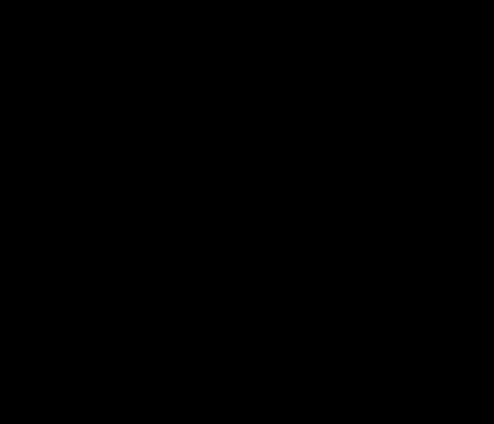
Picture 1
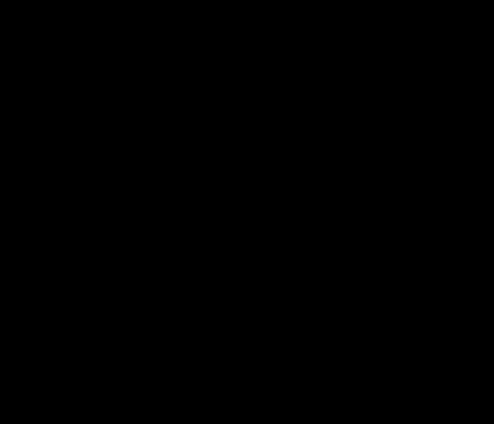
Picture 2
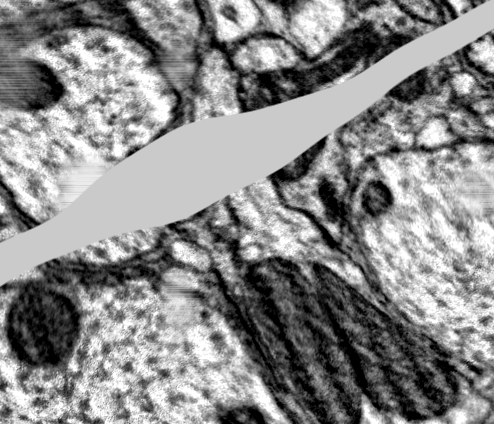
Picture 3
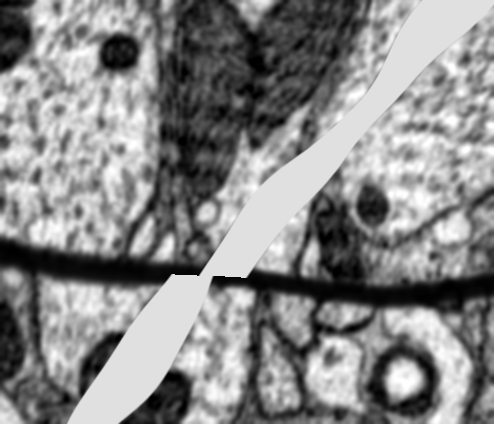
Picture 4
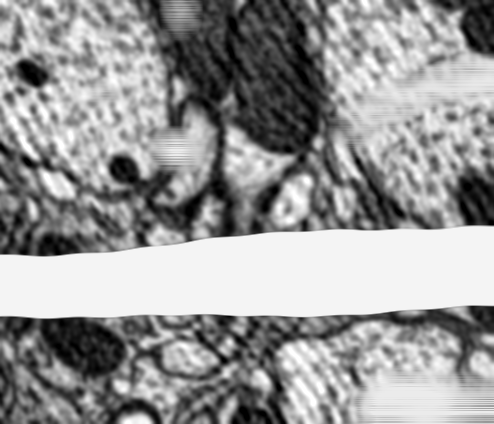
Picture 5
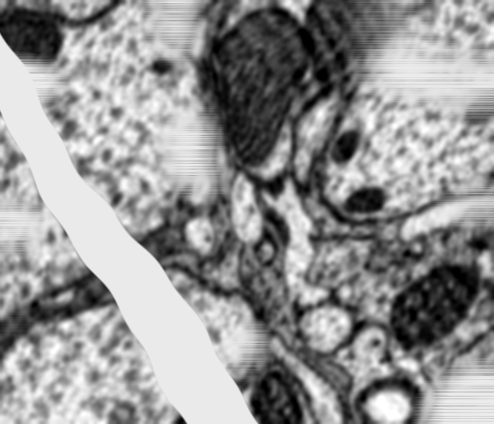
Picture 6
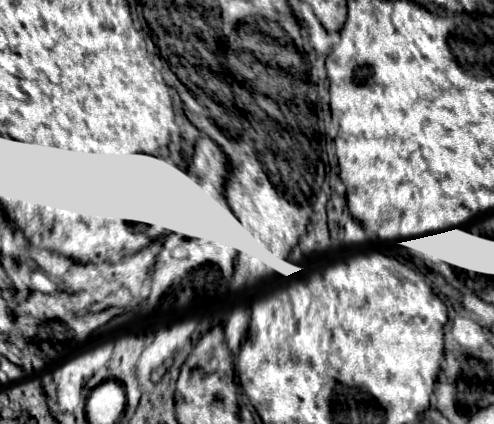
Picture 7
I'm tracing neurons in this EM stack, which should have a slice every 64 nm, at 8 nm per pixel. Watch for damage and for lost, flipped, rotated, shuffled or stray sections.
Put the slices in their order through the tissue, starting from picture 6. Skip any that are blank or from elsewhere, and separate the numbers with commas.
6, 5, 7, 3, 4

